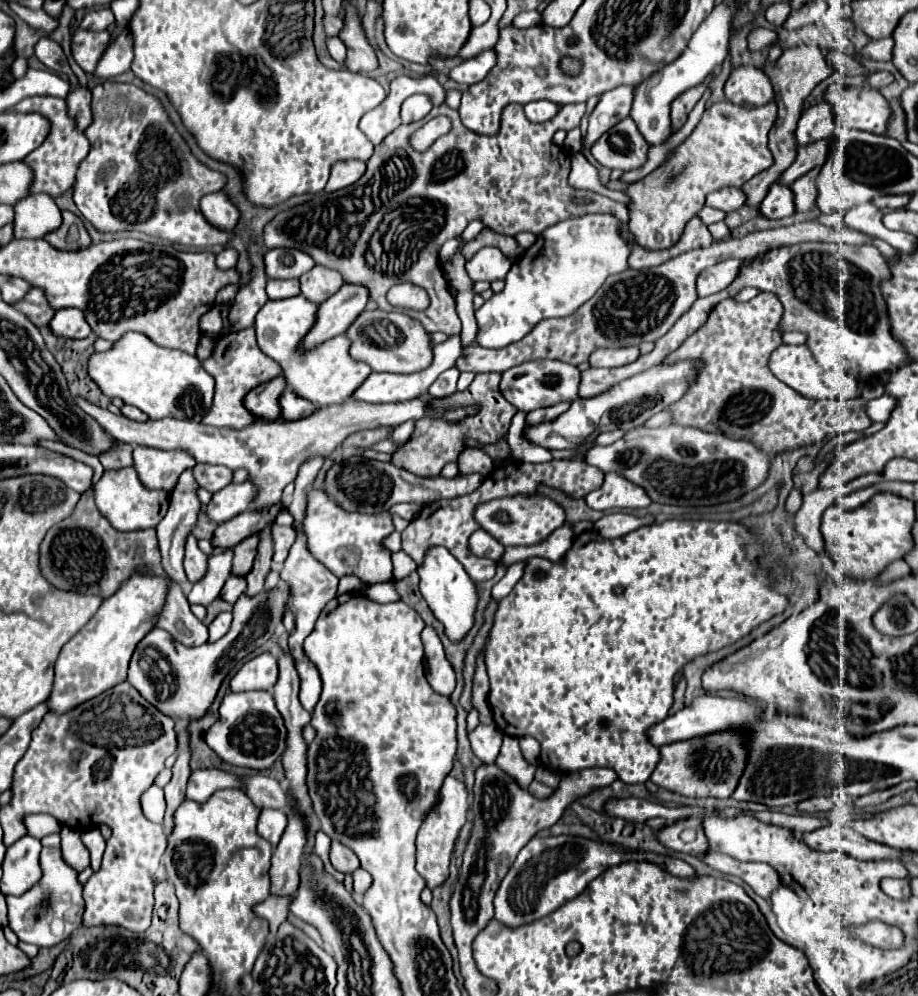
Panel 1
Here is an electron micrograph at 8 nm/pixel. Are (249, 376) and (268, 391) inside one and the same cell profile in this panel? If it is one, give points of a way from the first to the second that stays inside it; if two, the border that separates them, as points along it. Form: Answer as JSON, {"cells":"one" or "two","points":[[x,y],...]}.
{"cells":"two","points":[[260,419],[252,415],[245,408],[245,396],[255,386],[259,386],[259,384],[267,380],[272,380],[282,375]]}

